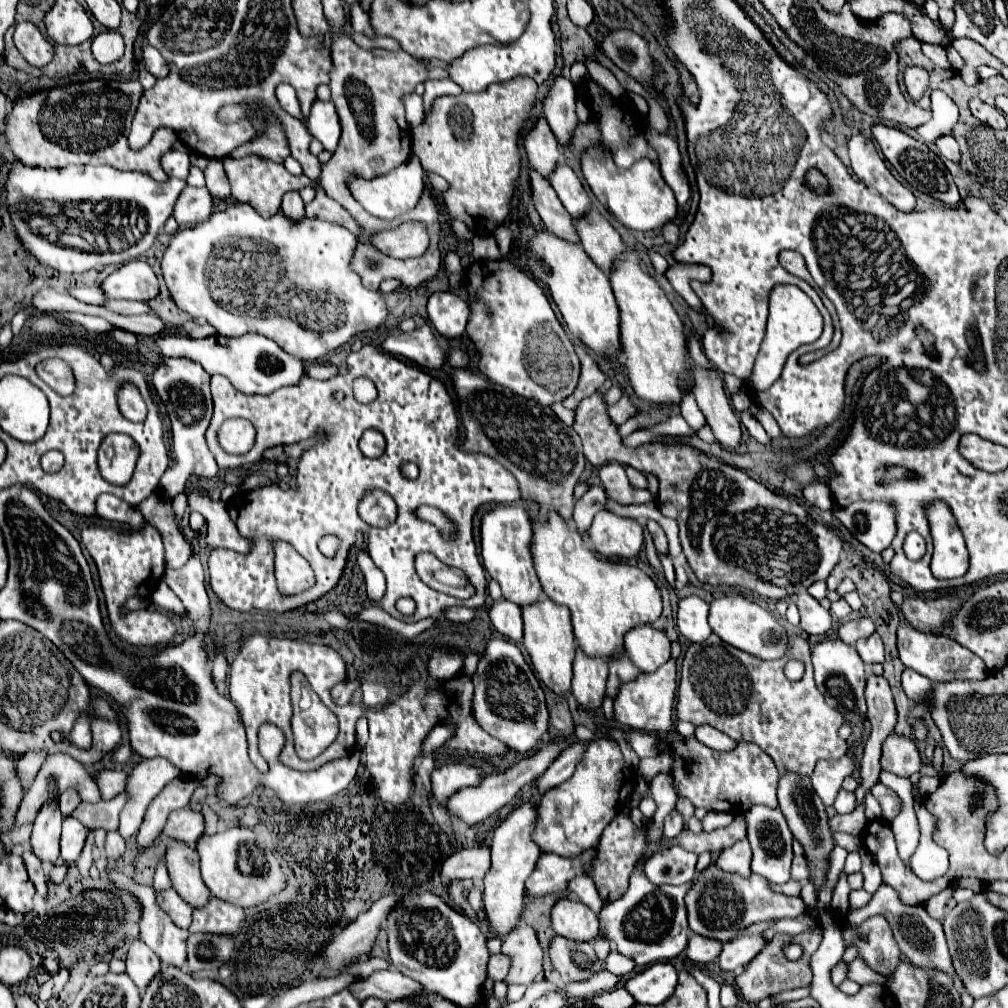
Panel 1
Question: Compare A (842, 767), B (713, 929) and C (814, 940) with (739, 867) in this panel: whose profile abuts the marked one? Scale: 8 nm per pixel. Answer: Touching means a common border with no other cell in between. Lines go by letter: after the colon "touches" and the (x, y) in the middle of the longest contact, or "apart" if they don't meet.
A: apart
B: touches (730, 872)
C: apart

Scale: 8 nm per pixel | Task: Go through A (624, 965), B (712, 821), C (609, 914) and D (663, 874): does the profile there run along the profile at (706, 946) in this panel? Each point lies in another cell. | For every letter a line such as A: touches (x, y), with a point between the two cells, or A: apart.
A: apart
B: apart
C: touches (687, 941)
D: apart

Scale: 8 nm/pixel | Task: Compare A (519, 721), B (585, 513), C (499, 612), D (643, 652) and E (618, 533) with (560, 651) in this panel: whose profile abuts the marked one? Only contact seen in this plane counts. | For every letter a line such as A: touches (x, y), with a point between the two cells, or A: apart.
A: touches (535, 672)
B: apart
C: touches (522, 625)
D: apart
E: apart

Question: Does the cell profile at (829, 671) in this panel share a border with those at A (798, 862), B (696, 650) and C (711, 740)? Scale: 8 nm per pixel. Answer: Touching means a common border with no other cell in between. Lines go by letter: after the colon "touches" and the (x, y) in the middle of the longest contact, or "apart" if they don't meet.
A: apart
B: touches (819, 689)
C: apart

